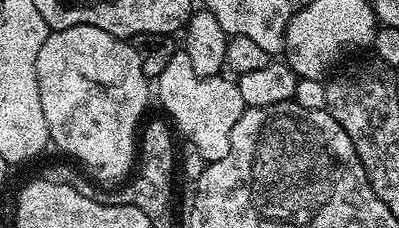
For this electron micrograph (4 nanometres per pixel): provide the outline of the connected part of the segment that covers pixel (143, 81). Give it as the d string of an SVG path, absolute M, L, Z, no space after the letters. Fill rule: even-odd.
M90 24L52 30L46 44L38 48L36 75L42 116L46 116L51 145L69 154L74 161L81 162L94 177L108 182L104 184L116 184L127 179L133 173L138 158L138 127L145 117L148 94L150 98L150 80L142 72L142 60L138 60L138 52L131 41L116 38Z

